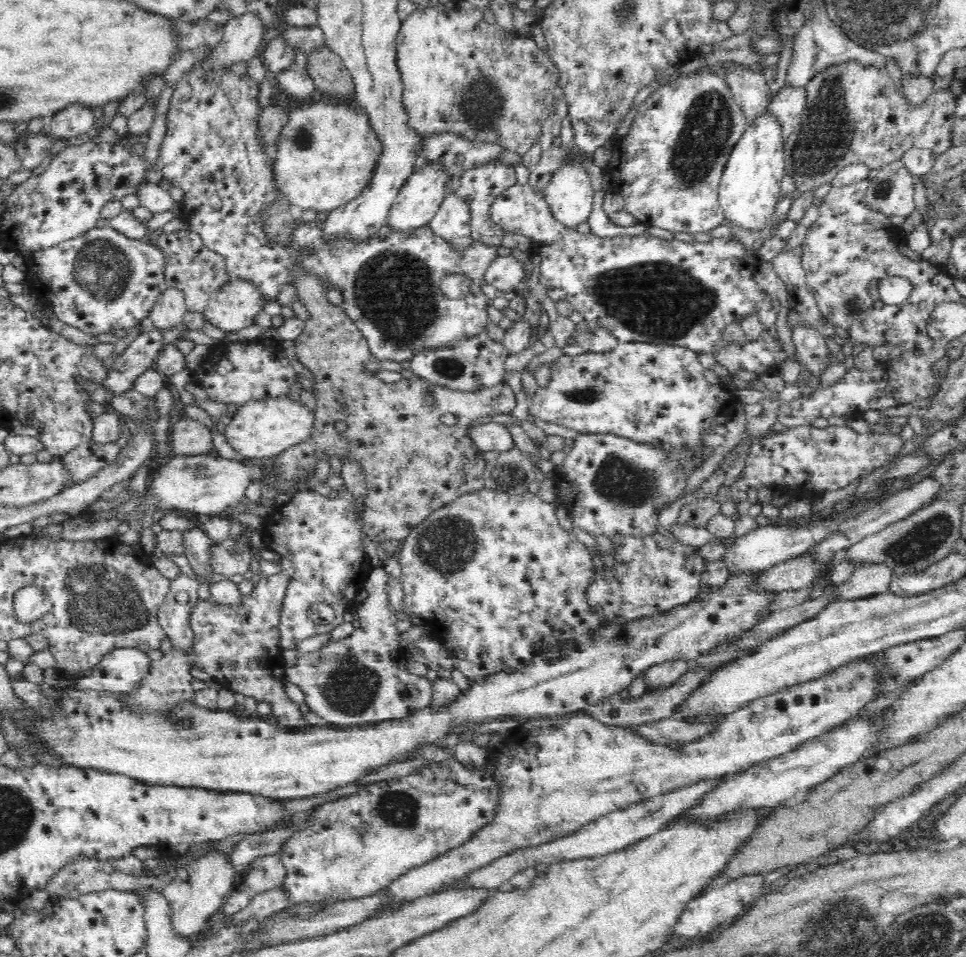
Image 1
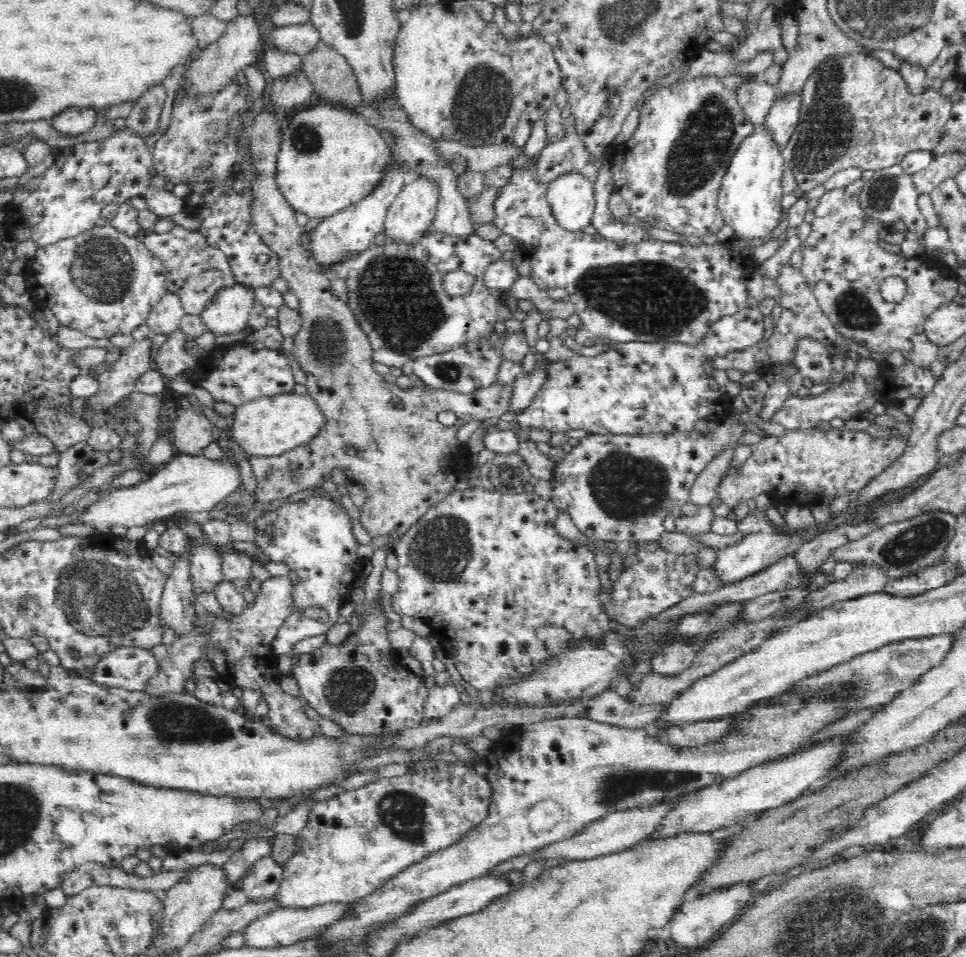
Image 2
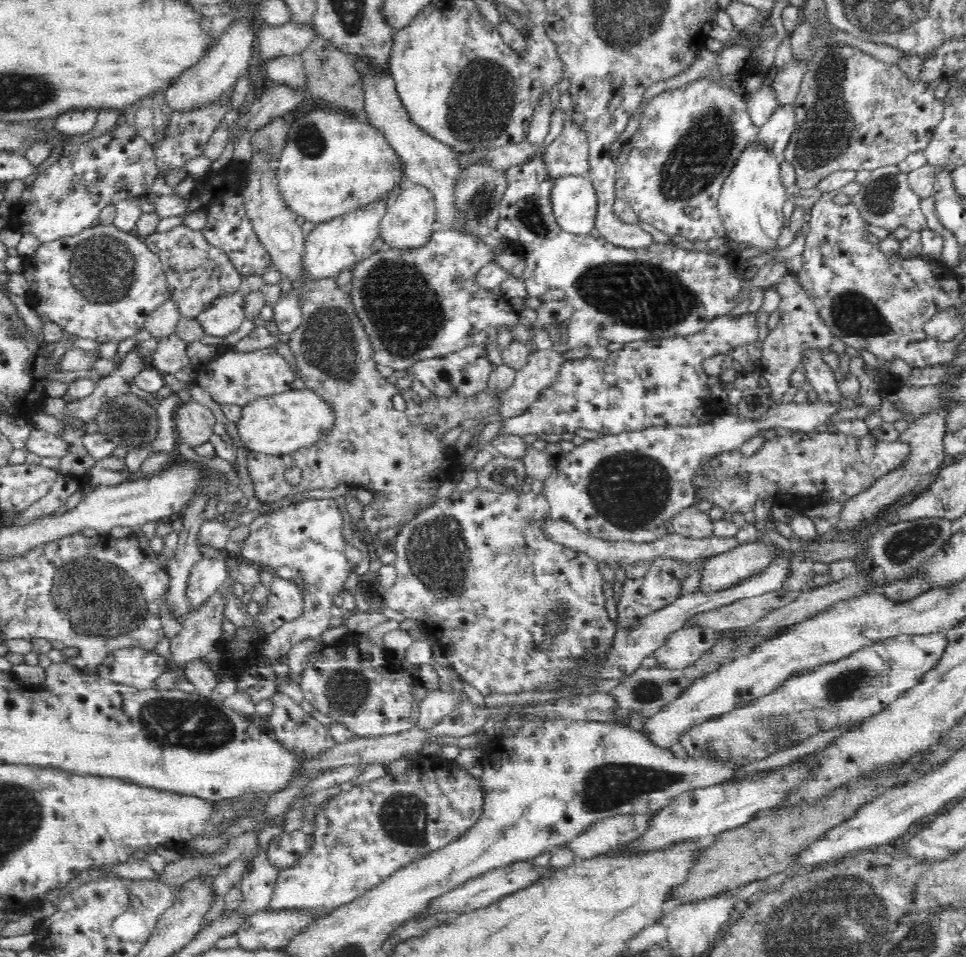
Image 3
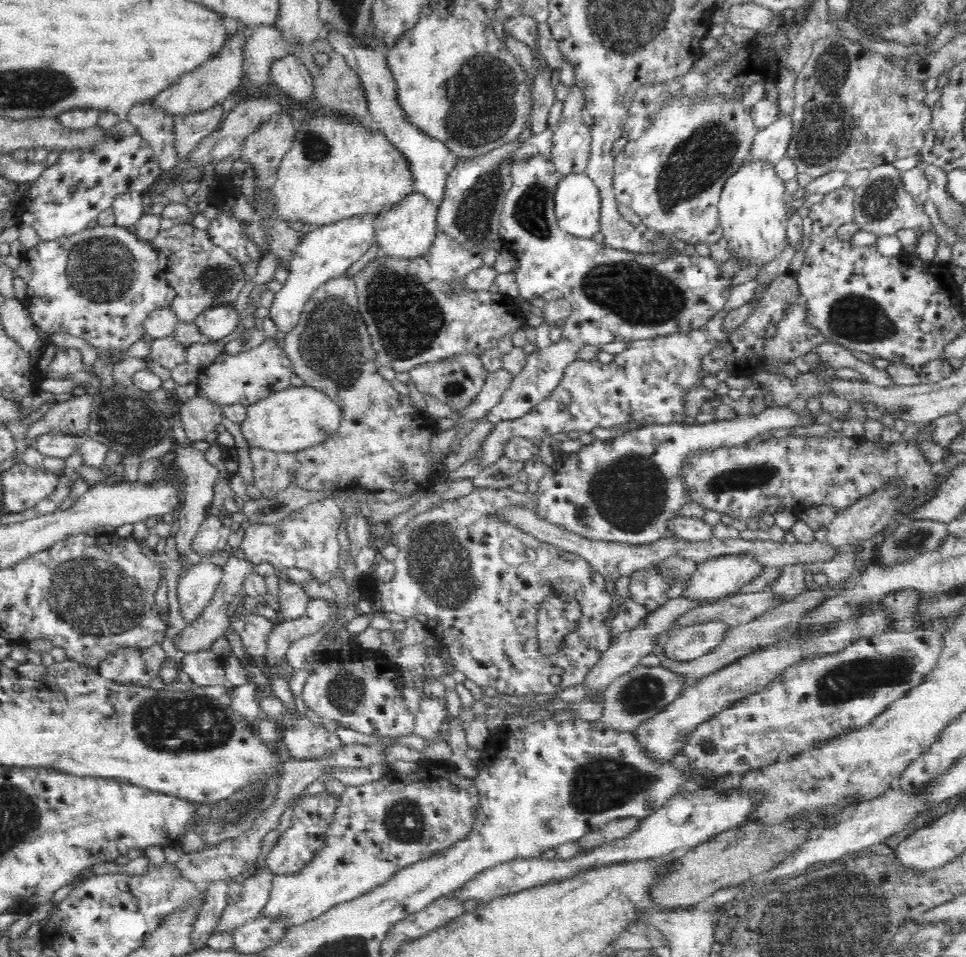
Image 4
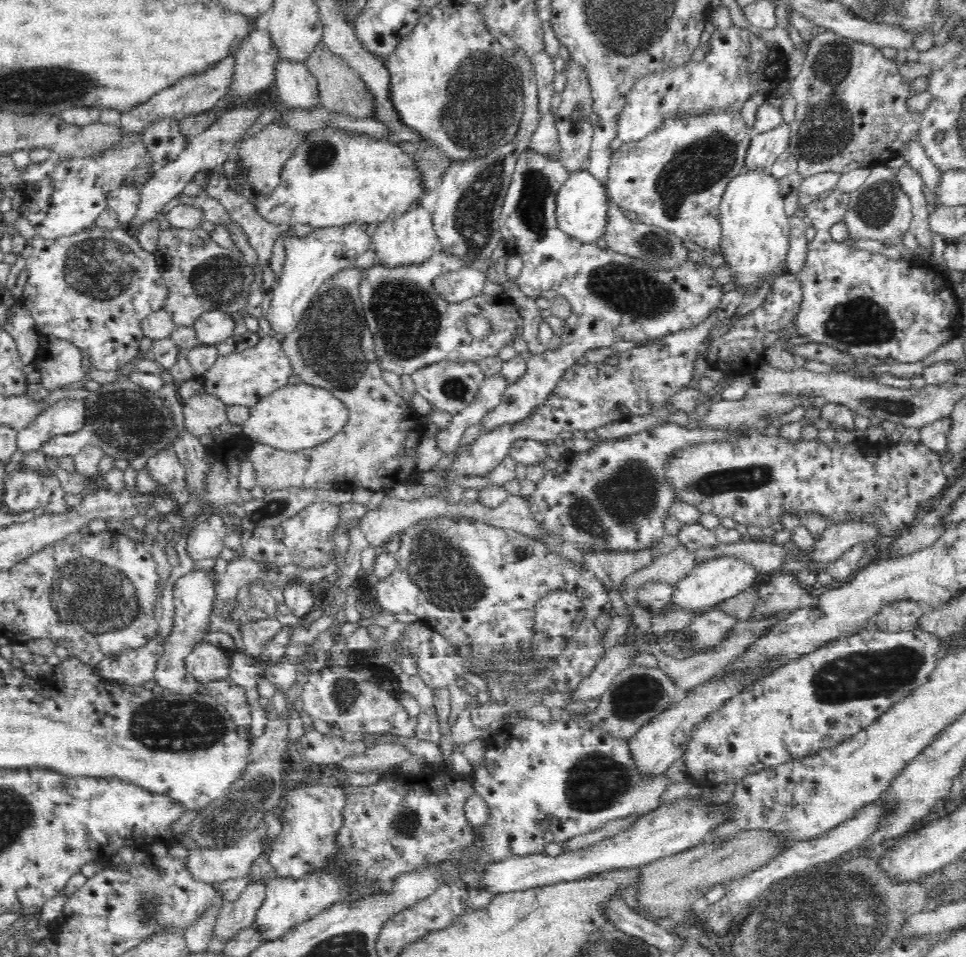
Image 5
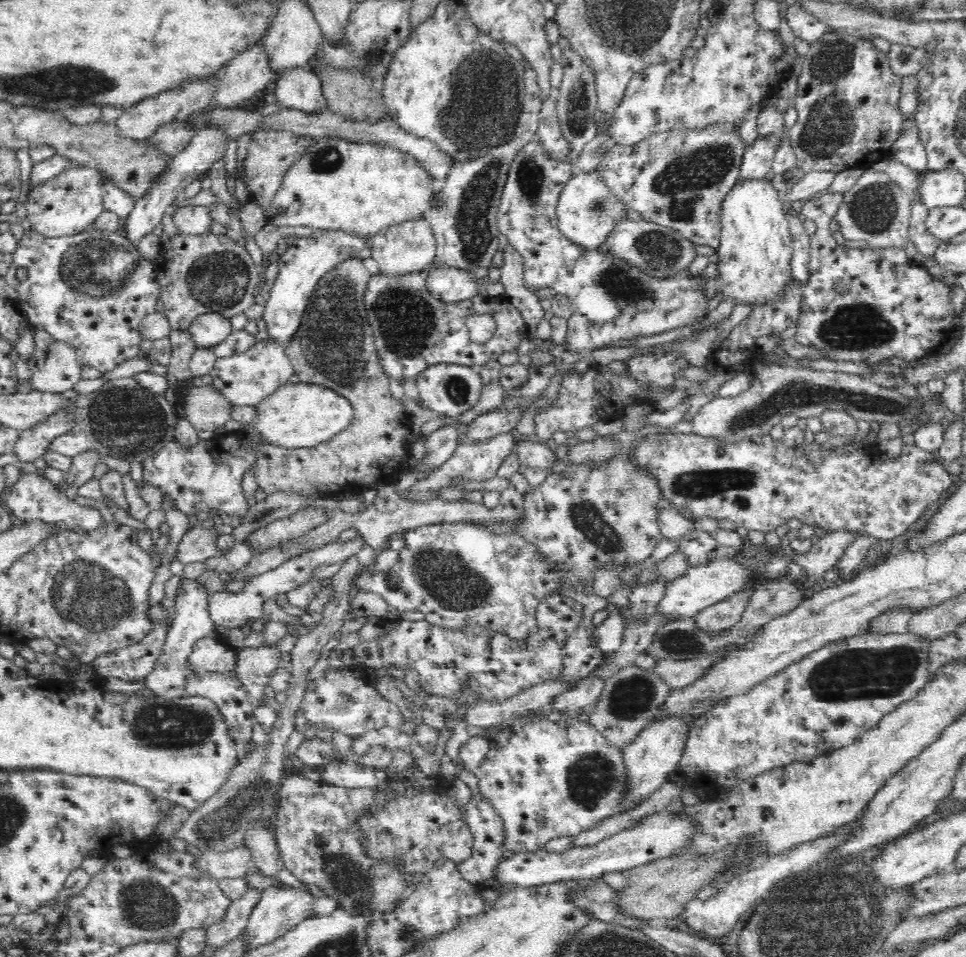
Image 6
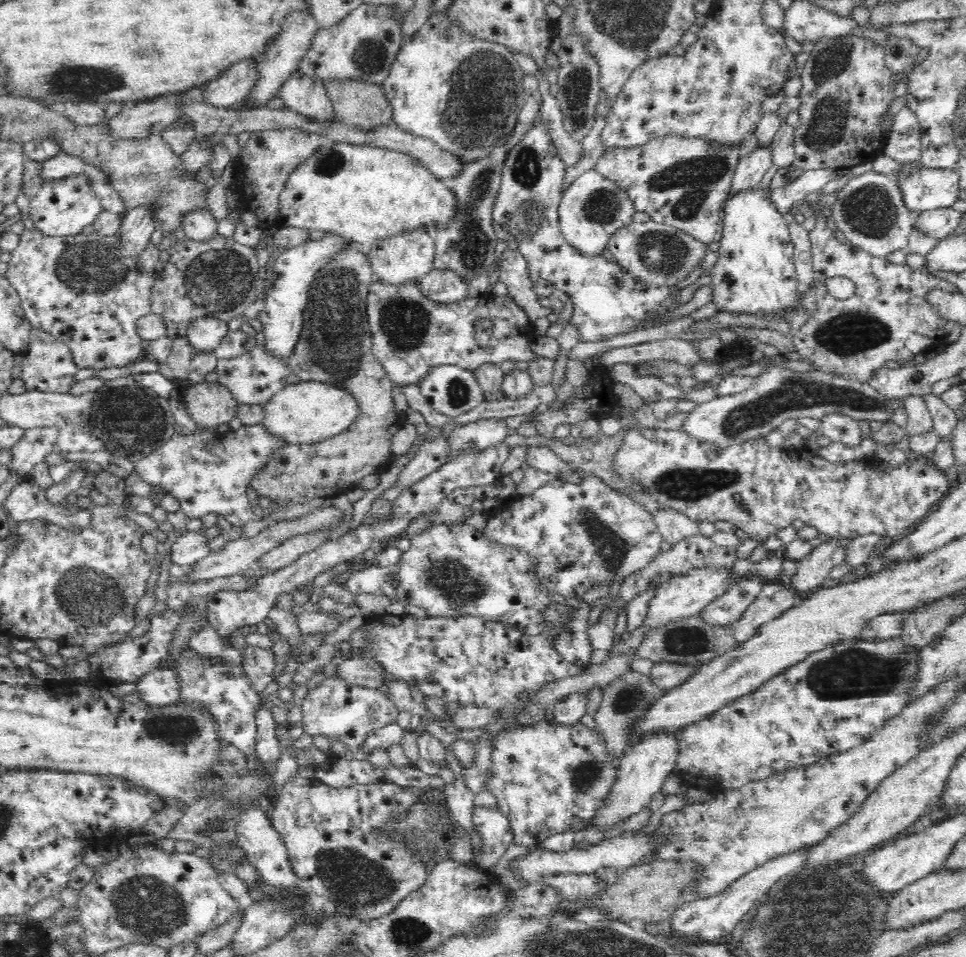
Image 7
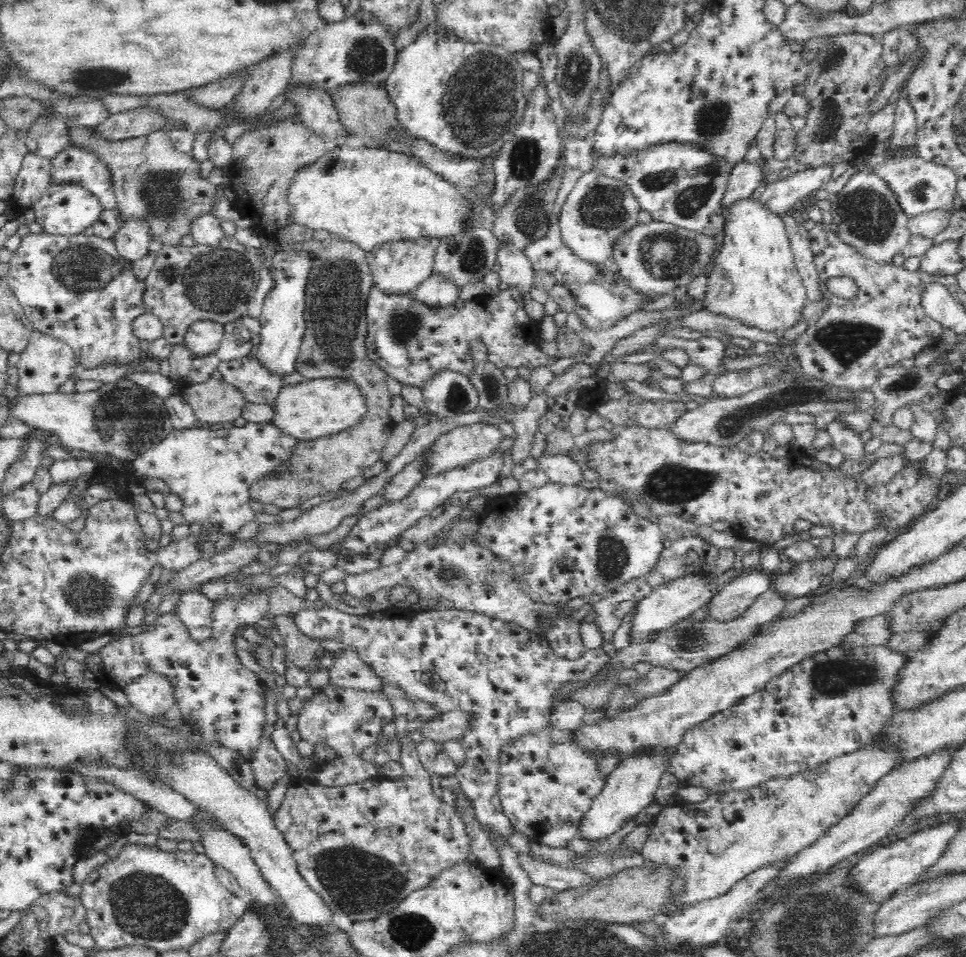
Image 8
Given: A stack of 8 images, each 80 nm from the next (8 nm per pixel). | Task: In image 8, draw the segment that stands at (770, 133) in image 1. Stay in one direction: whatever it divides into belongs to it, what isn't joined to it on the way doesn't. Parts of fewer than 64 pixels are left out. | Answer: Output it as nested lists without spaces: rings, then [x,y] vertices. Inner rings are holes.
[[[756,199],[736,202],[726,219],[724,242],[719,249],[708,274],[703,308],[783,338],[802,318],[807,290],[797,272],[782,218],[766,211]]]

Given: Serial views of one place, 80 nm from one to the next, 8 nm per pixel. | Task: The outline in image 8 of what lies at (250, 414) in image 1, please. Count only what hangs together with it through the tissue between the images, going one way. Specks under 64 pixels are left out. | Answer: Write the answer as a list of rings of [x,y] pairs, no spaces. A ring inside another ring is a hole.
[[[322,377],[283,386],[273,407],[276,409],[276,418],[272,424],[301,441],[342,433],[358,424],[368,412],[368,399],[352,377]]]

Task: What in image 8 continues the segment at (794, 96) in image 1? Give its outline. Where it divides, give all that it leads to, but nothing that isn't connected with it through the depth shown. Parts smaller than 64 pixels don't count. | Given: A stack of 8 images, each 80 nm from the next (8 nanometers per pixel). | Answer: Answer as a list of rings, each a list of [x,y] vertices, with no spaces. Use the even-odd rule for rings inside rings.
[[[744,161],[730,171],[726,192],[722,198],[722,217],[728,219],[736,202],[747,200],[764,181],[762,165]]]

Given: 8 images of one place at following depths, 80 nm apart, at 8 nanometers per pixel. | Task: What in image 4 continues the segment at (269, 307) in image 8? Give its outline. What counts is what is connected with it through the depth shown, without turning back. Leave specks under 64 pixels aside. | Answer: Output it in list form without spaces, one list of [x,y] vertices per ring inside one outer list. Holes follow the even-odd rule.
[[[365,215],[345,219],[326,227],[315,226],[293,248],[288,262],[288,278],[280,290],[274,291],[275,297],[270,307],[269,317],[279,332],[291,332],[299,324],[308,301],[314,292],[328,280],[344,275],[357,261],[364,257],[375,243],[374,219],[377,216]]]

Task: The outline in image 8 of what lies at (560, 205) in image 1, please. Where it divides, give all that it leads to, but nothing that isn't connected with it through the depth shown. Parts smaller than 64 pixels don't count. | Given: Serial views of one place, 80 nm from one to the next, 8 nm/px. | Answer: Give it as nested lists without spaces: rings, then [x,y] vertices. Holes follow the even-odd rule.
[[[596,170],[586,172],[577,180],[565,204],[562,206],[559,216],[559,230],[561,231],[562,241],[579,260],[584,260],[596,268],[602,268],[606,260],[614,255],[617,241],[638,225],[640,211],[642,211],[642,208],[637,197],[634,196],[632,190],[622,180],[603,175]]]

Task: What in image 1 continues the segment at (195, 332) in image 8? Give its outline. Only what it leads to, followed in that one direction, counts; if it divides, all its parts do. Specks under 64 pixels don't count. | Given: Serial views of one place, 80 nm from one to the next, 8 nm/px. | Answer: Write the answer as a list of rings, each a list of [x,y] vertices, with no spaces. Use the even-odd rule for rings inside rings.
[[[230,280],[210,296],[202,313],[223,333],[239,332],[253,324],[264,305],[264,296],[251,282]]]

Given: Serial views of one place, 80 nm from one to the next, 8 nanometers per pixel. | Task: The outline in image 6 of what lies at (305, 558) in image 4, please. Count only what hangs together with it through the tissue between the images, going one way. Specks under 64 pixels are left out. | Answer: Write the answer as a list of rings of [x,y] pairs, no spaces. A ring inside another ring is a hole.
[[[302,508],[292,516],[275,520],[269,525],[257,528],[246,538],[246,541],[250,541],[256,547],[256,551],[264,552],[270,547],[284,544],[322,524],[329,514],[330,512],[324,508]]]

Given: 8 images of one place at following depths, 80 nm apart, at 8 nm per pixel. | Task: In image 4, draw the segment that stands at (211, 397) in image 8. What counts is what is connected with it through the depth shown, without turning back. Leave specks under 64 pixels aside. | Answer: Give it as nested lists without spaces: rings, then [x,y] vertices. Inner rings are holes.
[[[203,394],[185,402],[177,411],[185,435],[192,442],[210,439],[216,426],[222,422],[222,405]]]

